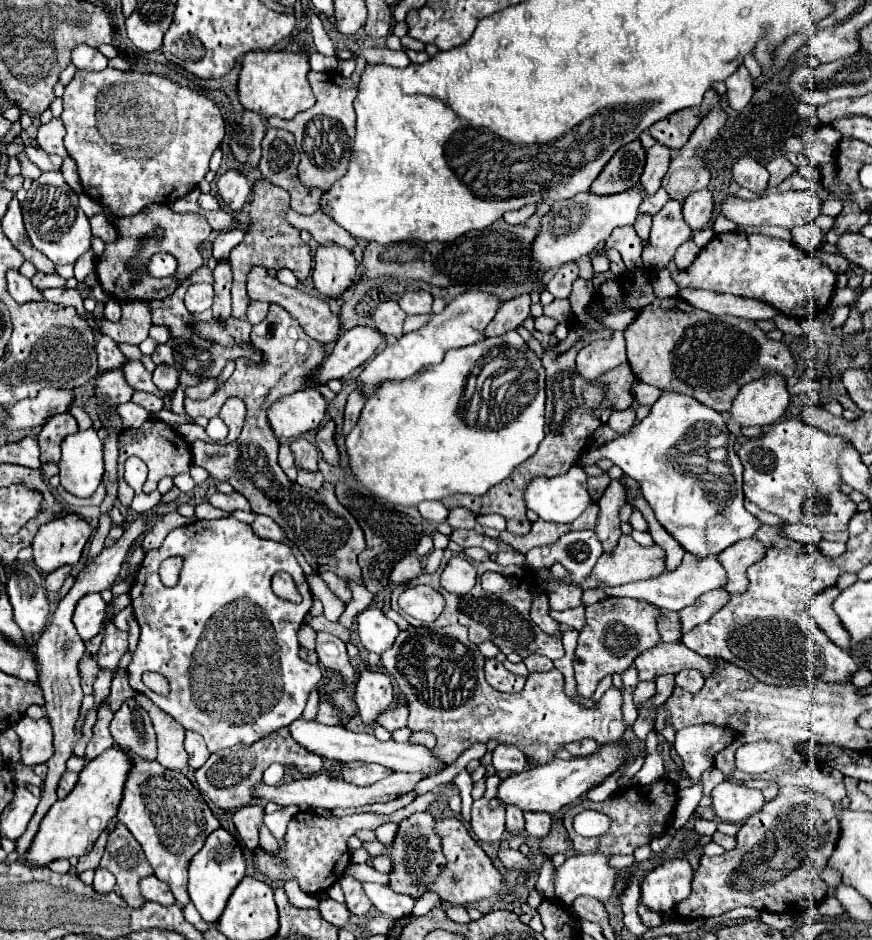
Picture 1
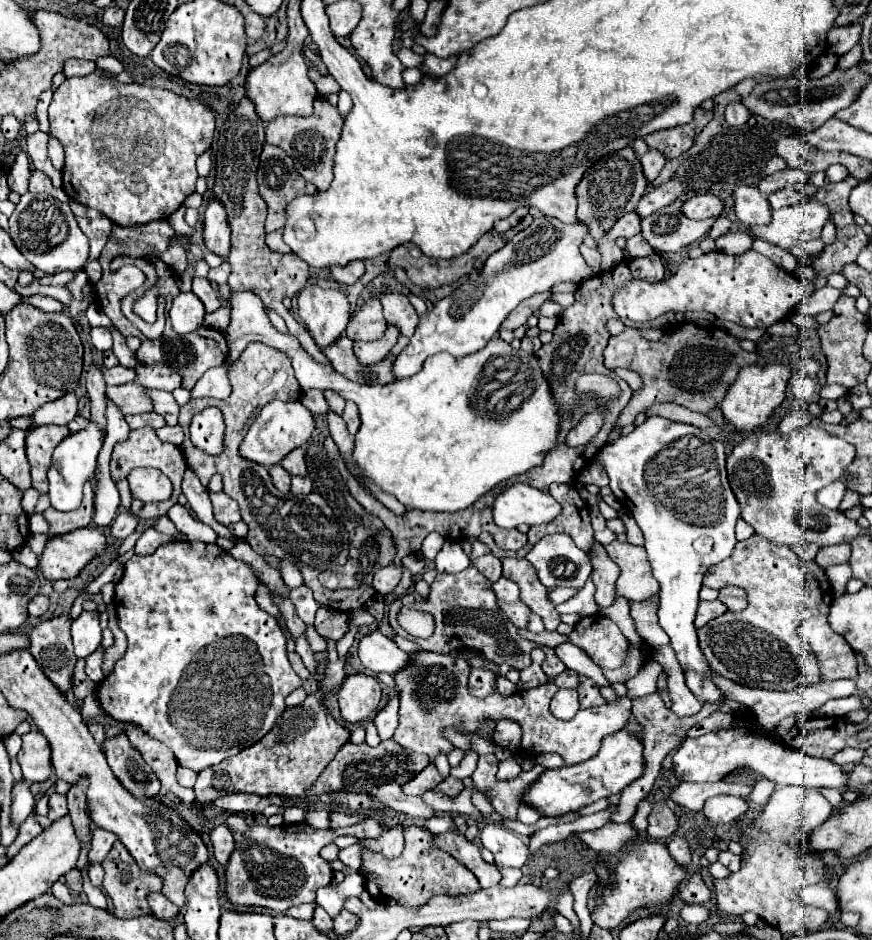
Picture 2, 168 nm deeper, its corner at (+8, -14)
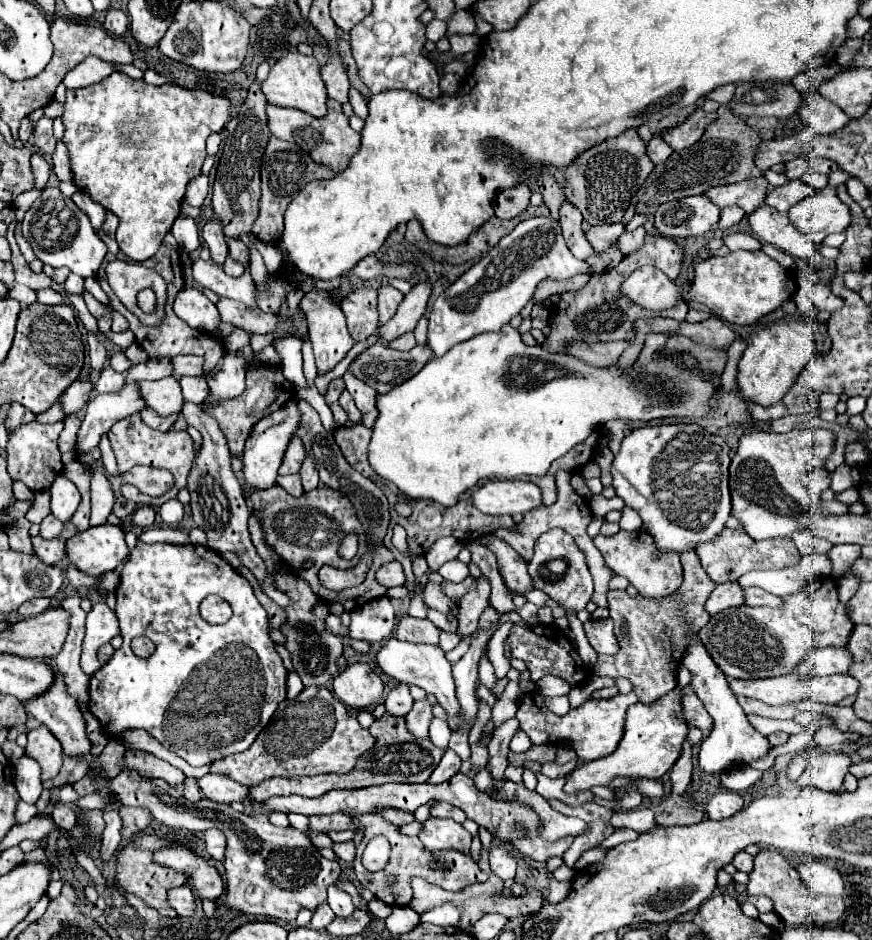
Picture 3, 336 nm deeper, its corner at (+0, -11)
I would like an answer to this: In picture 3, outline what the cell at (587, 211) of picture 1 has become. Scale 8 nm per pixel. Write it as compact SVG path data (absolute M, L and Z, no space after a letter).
M551 218L523 220L435 300L429 316L427 346L433 356L443 356L459 342L467 342L483 332L497 332L521 312L541 280L567 280L577 274L593 274L593 270L569 252L559 222L551 222Z

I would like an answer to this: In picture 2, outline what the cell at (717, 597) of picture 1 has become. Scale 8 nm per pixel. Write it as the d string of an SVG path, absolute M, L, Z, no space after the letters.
M699 601L699 609L697 609L697 619L695 619L695 627L703 627L707 621L723 615L727 611L727 607L721 601Z

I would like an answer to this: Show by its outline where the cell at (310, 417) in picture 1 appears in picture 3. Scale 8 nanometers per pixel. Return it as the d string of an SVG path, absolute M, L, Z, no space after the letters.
M291 400L289 404L285 404L277 412L271 412L253 426L245 442L245 454L243 454L245 488L269 488L275 484L277 470L285 456L285 448L289 446L291 436L297 432L297 424L301 424L301 410L297 408L297 402Z

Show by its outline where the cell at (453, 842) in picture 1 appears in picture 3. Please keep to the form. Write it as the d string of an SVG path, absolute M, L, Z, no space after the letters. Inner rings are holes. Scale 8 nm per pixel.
M363 814L363 816L353 816L353 818L357 818L361 822L361 826L365 828L365 836L363 836L361 844L357 846L357 856L355 856L355 862L353 862L355 876L361 882L361 886L369 888L379 900L383 900L389 906L409 904L409 900L413 898L413 892L411 892L413 890L411 888L411 880L413 878L423 878L425 882L435 884L439 888L445 888L449 892L459 892L461 888L467 888L471 884L477 884L477 882L485 882L487 880L487 874L483 870L479 870L477 862L471 856L463 854L463 852L457 852L457 850L425 852L421 840L417 836L405 836L399 826L389 824L389 820L385 820L379 814ZM373 836L385 836L391 842L391 858L389 858L389 864L383 870L379 870L379 872L369 872L361 864L361 854L363 854L365 846L367 846L367 842ZM391 878L393 878L393 884L389 884Z

